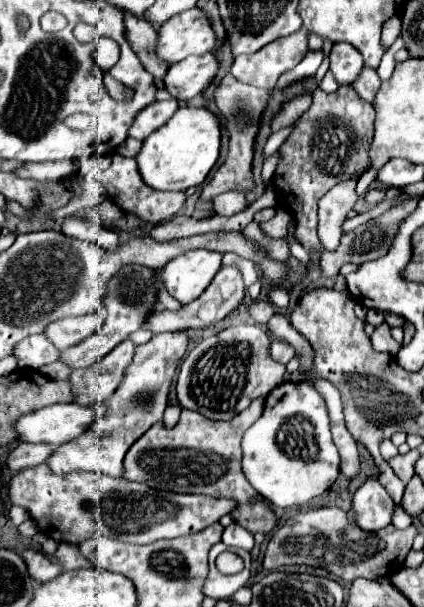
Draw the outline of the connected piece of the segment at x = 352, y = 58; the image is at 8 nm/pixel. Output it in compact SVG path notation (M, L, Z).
M340 42L332 46L330 52L330 70L336 76L338 84L352 84L352 80L356 80L356 76L360 74L360 68L364 66L364 60L360 56L360 52L356 52L356 48L352 48L352 44Z

